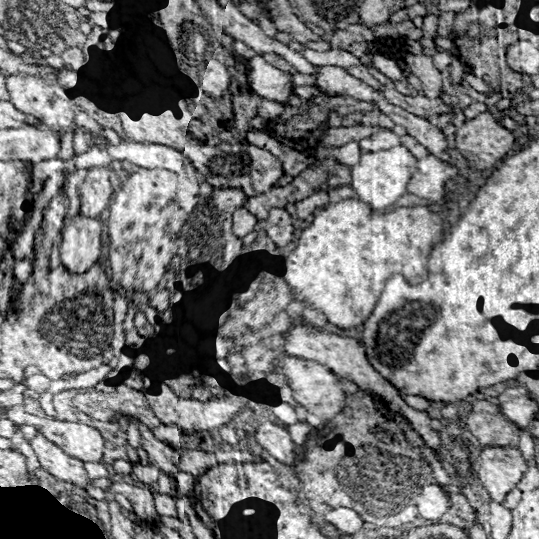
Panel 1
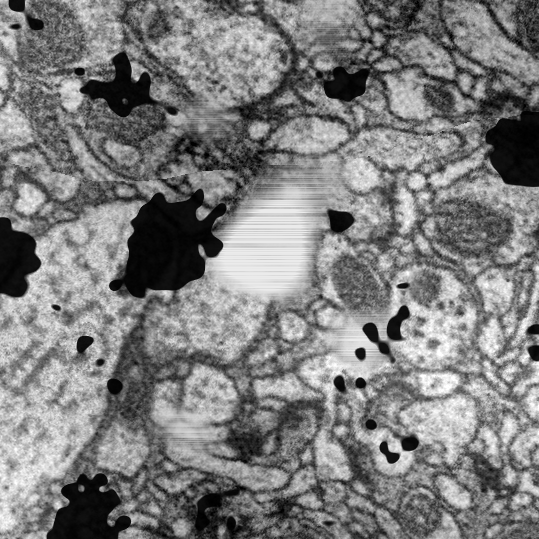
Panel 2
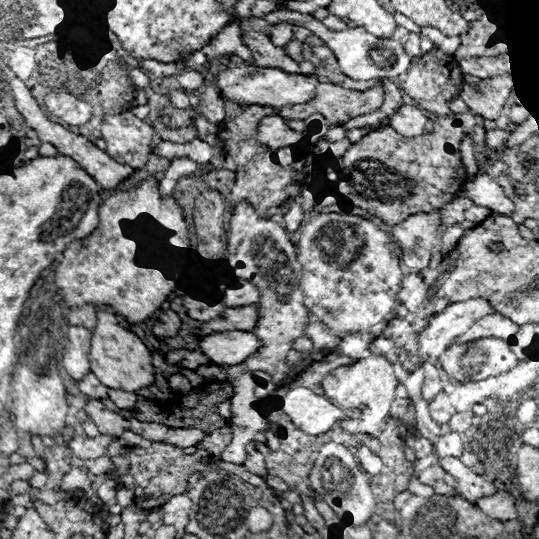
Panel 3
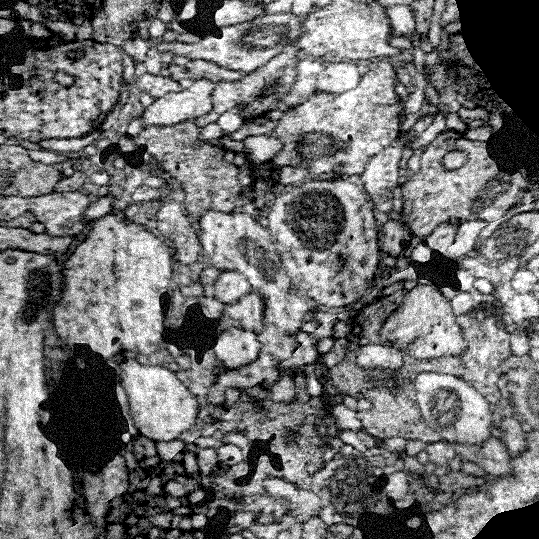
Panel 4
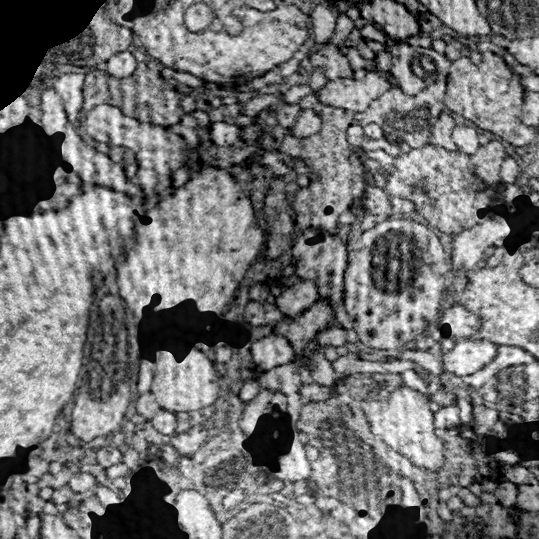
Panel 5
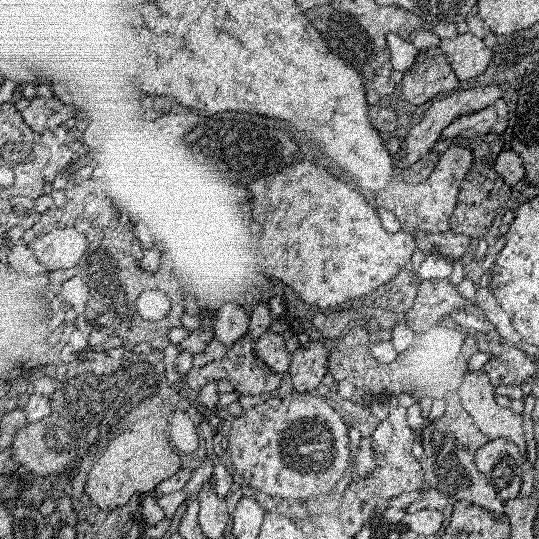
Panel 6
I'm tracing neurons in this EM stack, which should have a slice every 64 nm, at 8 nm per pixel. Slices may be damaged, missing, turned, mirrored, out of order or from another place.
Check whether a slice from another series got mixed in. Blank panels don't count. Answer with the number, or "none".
none

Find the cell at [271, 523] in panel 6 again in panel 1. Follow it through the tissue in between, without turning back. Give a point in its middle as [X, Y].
[2, 187]

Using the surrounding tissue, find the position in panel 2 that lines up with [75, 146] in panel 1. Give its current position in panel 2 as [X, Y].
[520, 369]

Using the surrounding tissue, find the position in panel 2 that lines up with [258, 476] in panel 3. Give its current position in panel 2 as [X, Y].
[339, 526]

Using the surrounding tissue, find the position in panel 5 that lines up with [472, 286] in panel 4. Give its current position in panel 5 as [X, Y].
[459, 411]

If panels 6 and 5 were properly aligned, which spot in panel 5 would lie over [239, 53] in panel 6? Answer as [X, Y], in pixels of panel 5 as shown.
[24, 339]

